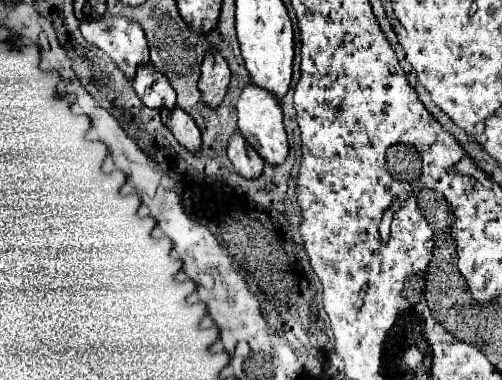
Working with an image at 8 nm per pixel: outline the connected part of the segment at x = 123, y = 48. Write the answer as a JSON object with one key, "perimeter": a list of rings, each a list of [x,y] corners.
{"perimeter":[[[122,16],[84,20],[80,24],[80,32],[86,38],[86,42],[104,50],[124,72],[124,76],[128,76],[128,80],[136,78],[138,66],[150,64],[148,42],[144,38],[144,32],[140,24],[132,20],[126,20]]]}

